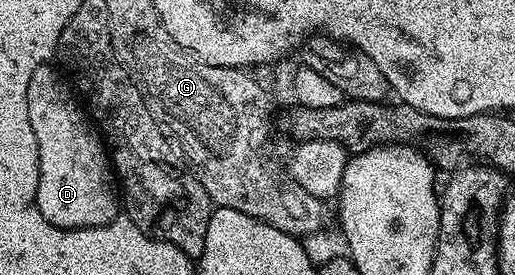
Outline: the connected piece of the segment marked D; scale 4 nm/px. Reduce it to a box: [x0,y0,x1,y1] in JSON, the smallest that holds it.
[26,64,122,229]

